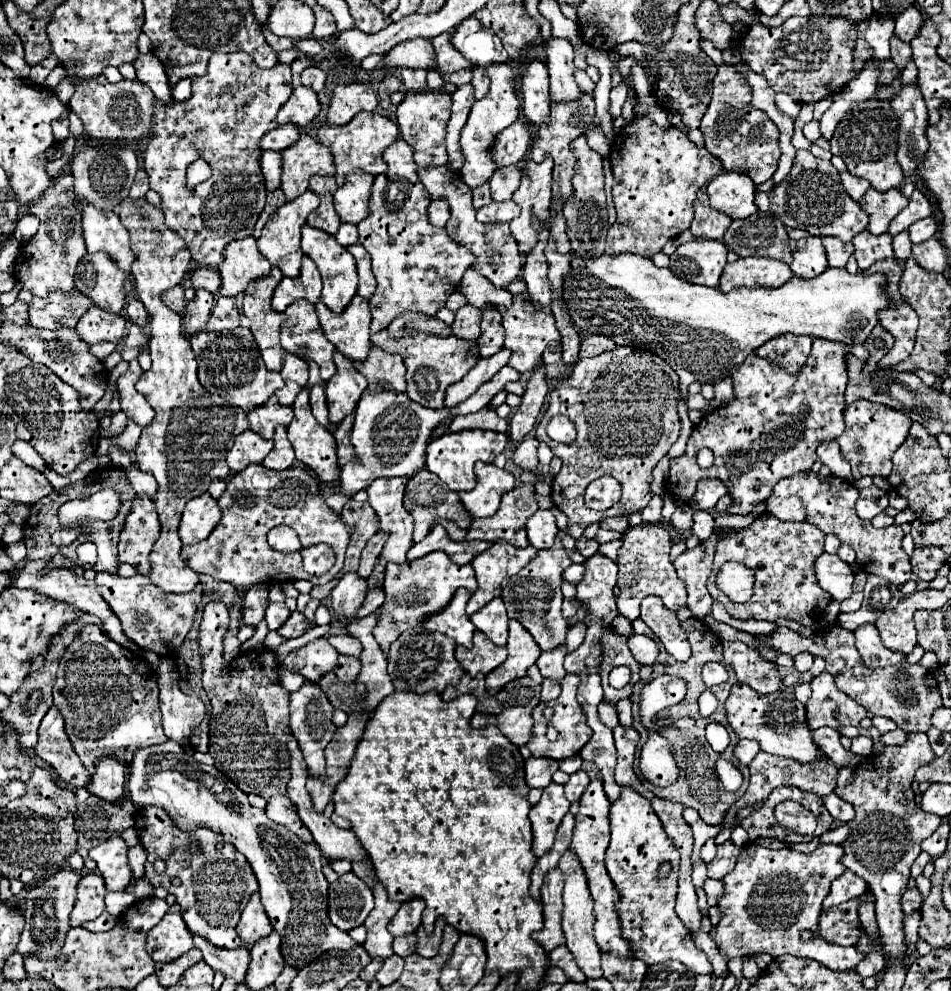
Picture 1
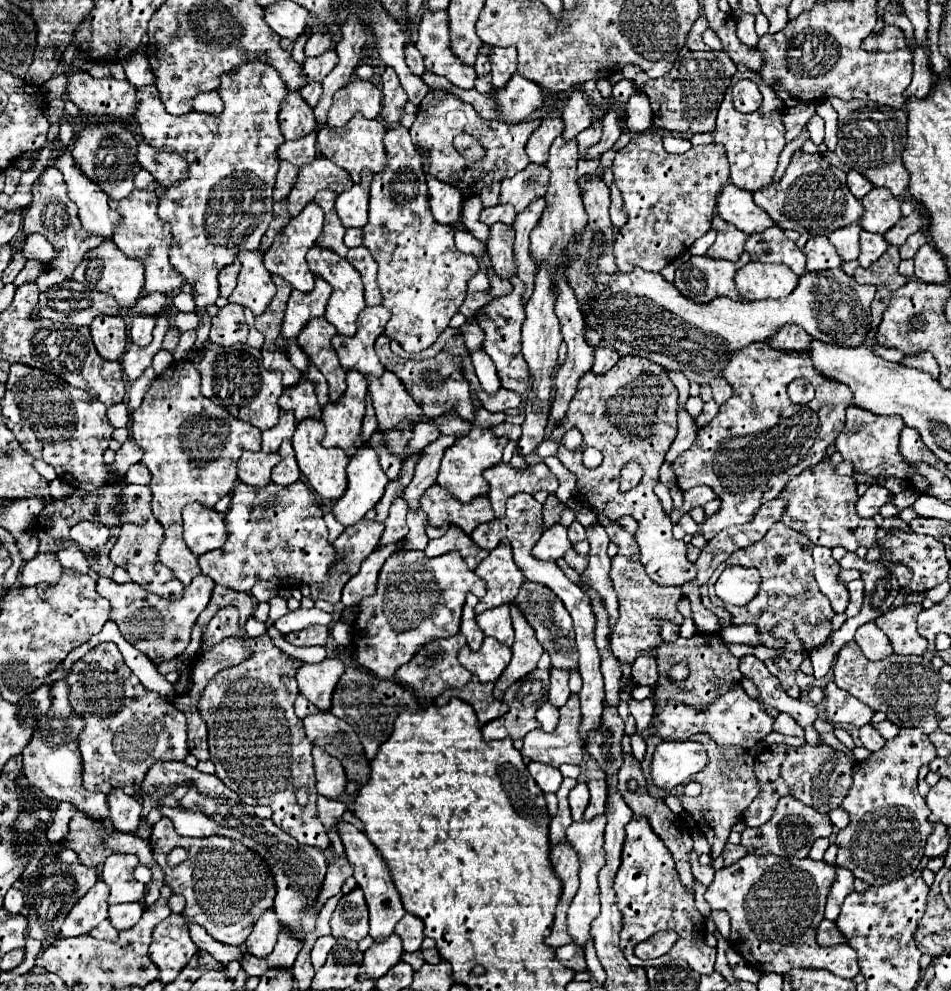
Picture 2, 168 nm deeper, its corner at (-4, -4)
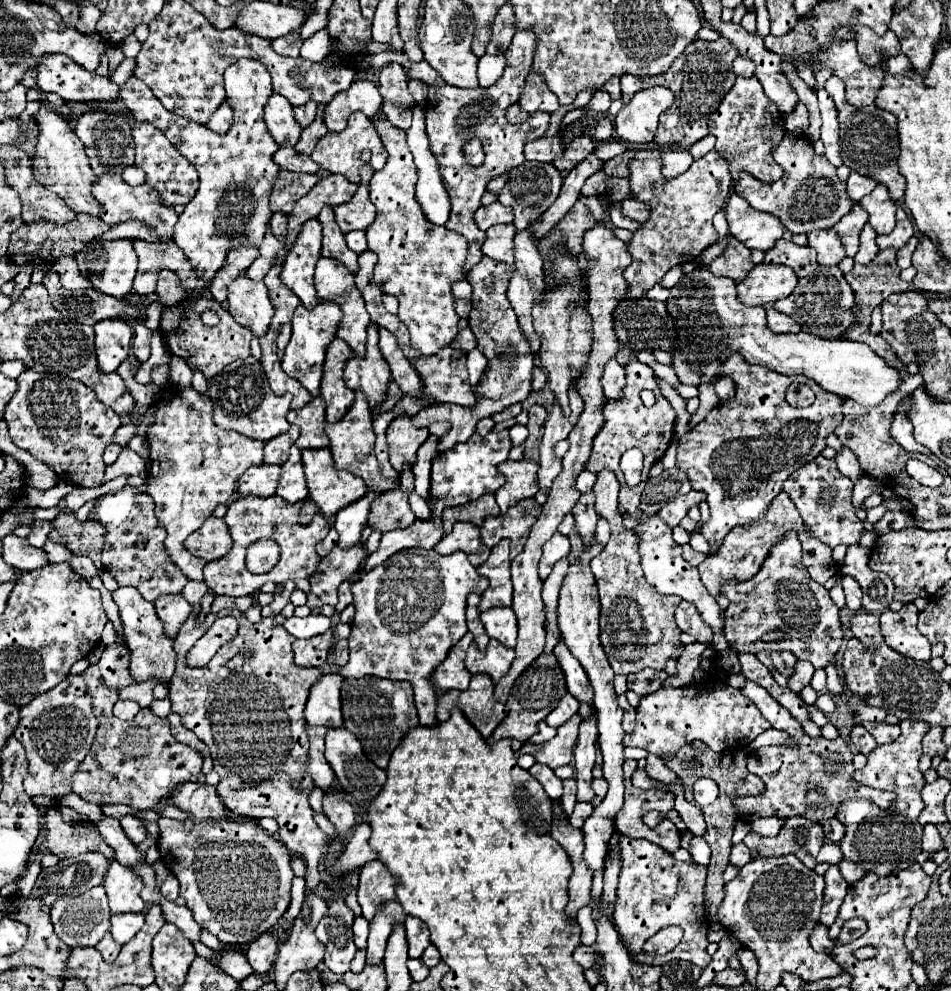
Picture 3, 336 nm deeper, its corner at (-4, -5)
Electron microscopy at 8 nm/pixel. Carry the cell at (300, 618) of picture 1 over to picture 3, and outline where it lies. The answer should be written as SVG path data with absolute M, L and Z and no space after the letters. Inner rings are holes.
M325 631L313 639L297 639L293 643L293 661L299 667L319 667L325 663L329 649L333 647L333 631Z

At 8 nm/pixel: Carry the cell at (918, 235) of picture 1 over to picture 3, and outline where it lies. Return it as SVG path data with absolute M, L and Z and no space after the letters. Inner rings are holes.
M911 237L911 239L907 241L907 245L897 251L897 265L899 265L901 269L911 267L911 255L913 255L917 243L919 243L919 239L917 239L917 237Z

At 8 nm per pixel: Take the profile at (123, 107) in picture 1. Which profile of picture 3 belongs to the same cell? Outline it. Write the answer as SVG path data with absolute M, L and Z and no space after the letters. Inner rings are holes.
M43 55L37 65L37 89L43 93L57 93L65 103L89 103L89 101L111 101L117 99L119 87L109 79L97 73L85 71L81 65L73 63L67 55Z

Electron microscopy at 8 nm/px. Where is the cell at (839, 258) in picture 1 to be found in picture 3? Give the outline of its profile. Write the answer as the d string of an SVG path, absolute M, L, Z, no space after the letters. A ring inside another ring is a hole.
M853 203L853 209L849 211L849 215L845 215L837 225L837 233L841 235L841 241L847 249L849 257L855 257L857 247L859 247L859 233L863 229L863 225L867 223L867 213L859 203Z

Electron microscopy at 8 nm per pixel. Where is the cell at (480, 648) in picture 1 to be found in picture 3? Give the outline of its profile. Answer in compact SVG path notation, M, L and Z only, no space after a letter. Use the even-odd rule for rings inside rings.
M491 639L485 651L479 651L475 643L469 645L465 667L469 673L487 673L491 675L493 683L497 683L511 667L515 651L501 645L497 639Z

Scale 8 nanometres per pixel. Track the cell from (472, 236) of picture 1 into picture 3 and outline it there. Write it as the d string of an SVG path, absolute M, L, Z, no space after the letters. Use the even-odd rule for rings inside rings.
M511 223L487 229L487 239L481 247L483 255L503 263L513 263L513 237L515 237L515 227Z

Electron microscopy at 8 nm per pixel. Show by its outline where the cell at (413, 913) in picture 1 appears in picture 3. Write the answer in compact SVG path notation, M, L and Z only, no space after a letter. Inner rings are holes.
M409 917L405 919L405 929L407 929L407 941L409 941L409 957L421 957L423 951L431 945L429 941L429 929L425 927L425 923L417 917Z

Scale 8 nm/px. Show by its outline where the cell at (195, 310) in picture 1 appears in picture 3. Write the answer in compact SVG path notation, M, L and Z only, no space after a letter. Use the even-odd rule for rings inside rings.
M239 59L225 71L225 91L227 101L233 107L235 121L227 135L217 135L199 123L165 111L153 91L137 77L127 79L119 87L119 97L133 117L161 129L173 147L199 173L199 191L179 215L173 241L185 251L187 259L195 265L197 275L207 285L225 263L229 249L243 243L253 243L257 247L261 245L267 221L271 219L269 191L279 173L277 163L273 163L273 153L279 149L279 145L269 135L263 121L263 105L273 93L269 71L261 65L261 61Z

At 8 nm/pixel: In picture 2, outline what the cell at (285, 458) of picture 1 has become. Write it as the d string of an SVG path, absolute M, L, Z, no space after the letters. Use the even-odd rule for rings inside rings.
M283 440L281 448L279 448L279 456L281 456L281 462L273 468L271 472L271 480L275 484L281 484L281 486L289 486L293 482L297 482L301 478L301 470L295 462L295 452L291 448L291 440Z

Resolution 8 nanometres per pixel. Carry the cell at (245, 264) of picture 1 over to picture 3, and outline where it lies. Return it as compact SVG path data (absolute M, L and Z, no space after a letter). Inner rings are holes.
M241 275L227 289L229 289L229 313L233 315L233 319L241 327L249 329L255 337L263 337L273 317L273 305L269 301L267 287Z

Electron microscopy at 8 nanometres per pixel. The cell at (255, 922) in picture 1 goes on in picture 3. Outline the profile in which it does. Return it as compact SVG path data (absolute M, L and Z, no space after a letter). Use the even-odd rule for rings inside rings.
M267 933L253 941L247 949L247 959L257 975L265 975L277 961L277 941Z

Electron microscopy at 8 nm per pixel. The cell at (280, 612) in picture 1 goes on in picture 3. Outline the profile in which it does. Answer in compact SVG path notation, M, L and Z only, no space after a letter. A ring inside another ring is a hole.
M309 615L305 619L291 617L283 623L283 627L297 639L309 639L309 637L325 633L331 627L331 619L325 615Z

